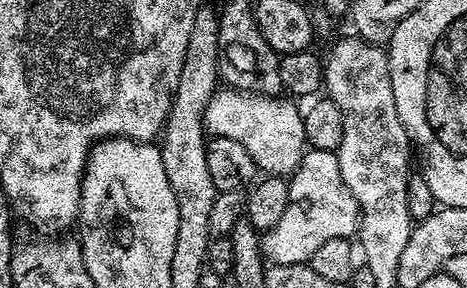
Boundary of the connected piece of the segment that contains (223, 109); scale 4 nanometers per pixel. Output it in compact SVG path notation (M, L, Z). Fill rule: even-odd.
M219 89L212 98L206 102L206 110L202 113L202 121L211 136L232 137L232 141L240 141L248 153L252 153L252 161L259 172L266 175L289 177L297 171L308 144L304 133L303 112L298 111L297 102L286 97L273 95L256 95L253 91L240 91L237 89Z

